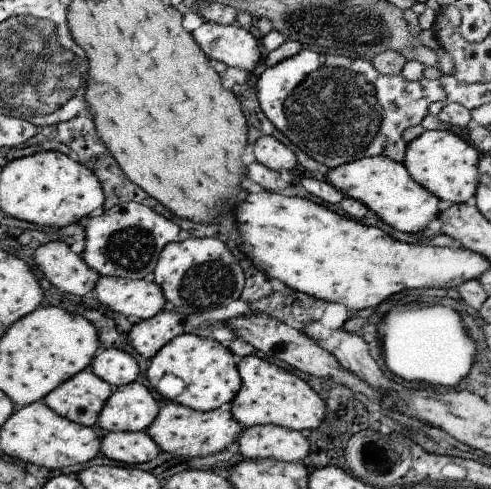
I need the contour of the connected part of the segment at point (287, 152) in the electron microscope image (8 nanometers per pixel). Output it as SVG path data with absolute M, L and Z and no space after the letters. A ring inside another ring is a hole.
M270 135L261 137L254 144L254 156L260 164L264 164L270 170L282 172L296 168L296 155L281 141Z

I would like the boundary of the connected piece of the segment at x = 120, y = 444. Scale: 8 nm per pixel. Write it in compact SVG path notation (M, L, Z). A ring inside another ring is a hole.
M114 431L102 441L102 456L120 464L142 464L152 460L161 450L144 431Z

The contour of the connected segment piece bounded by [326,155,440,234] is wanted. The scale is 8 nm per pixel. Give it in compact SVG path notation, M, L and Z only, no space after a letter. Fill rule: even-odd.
M376 155L350 161L344 165L330 169L326 176L328 182L348 198L360 201L369 210L382 219L388 226L402 232L418 232L427 227L439 215L439 198L430 194L408 174L404 163L393 161L391 158Z

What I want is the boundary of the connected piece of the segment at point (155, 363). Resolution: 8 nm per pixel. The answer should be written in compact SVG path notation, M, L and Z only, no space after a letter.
M192 333L178 335L152 357L146 378L165 400L202 412L230 404L243 385L232 351L214 339Z

